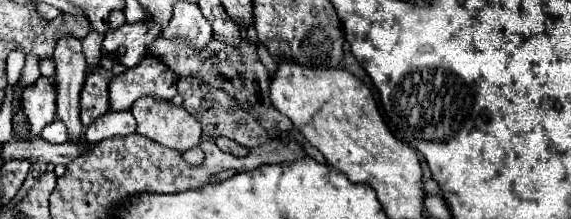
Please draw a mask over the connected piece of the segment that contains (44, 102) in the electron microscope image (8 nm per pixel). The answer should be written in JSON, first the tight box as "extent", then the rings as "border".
{"extent":[21,78,55,138],"border":[[[41,78],[39,82],[23,88],[21,106],[31,126],[31,136],[37,138],[41,130],[55,120],[55,86],[47,78]]]}

